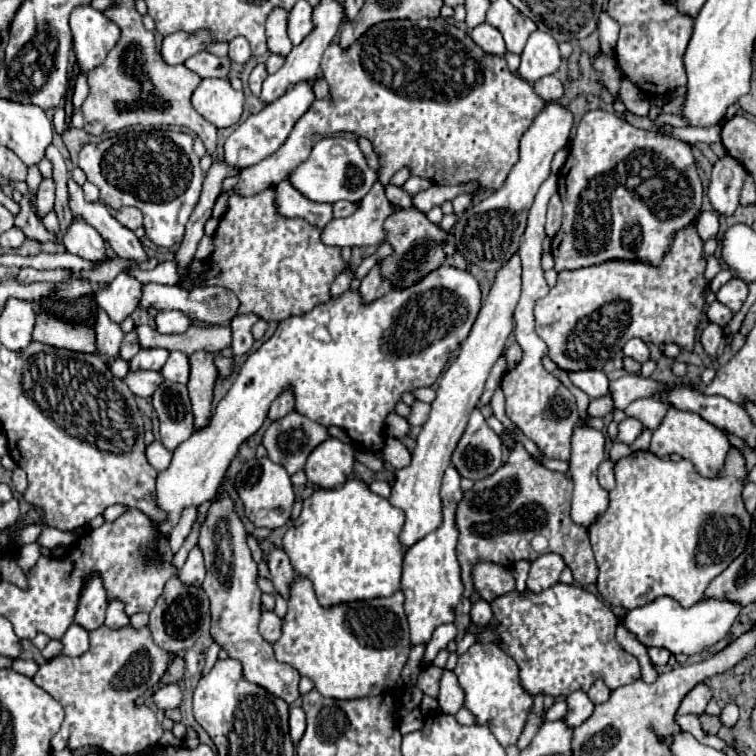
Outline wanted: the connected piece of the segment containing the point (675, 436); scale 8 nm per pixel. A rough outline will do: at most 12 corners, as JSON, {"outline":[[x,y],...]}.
{"outline":[[669,406],[649,452],[677,452],[715,476],[731,444],[695,412]]}

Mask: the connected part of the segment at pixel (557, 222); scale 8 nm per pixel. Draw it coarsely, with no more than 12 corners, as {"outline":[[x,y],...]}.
{"outline":[[553,194],[549,200],[547,236],[559,232],[563,216],[561,198]]}

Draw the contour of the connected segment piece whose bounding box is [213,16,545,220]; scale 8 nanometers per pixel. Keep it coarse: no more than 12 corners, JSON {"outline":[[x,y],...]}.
{"outline":[[445,18],[385,20],[321,62],[285,144],[217,198],[277,186],[311,136],[495,192],[543,110]]}

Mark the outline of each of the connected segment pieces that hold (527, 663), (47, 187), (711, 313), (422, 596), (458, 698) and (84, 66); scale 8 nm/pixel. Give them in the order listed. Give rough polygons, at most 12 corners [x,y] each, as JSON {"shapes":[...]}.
{"shapes":[[[577,586],[509,592],[471,626],[529,694],[615,690],[641,666]],[[55,180],[41,182],[37,192],[39,218],[43,218],[55,200]],[[713,302],[707,318],[719,326],[727,326],[733,318],[725,304]],[[449,466],[443,526],[405,552],[401,590],[411,644],[455,620],[463,594],[455,508]],[[443,672],[439,712],[455,716],[463,706],[457,676]],[[91,6],[73,10],[71,32],[83,72],[103,64],[119,28]]]}

